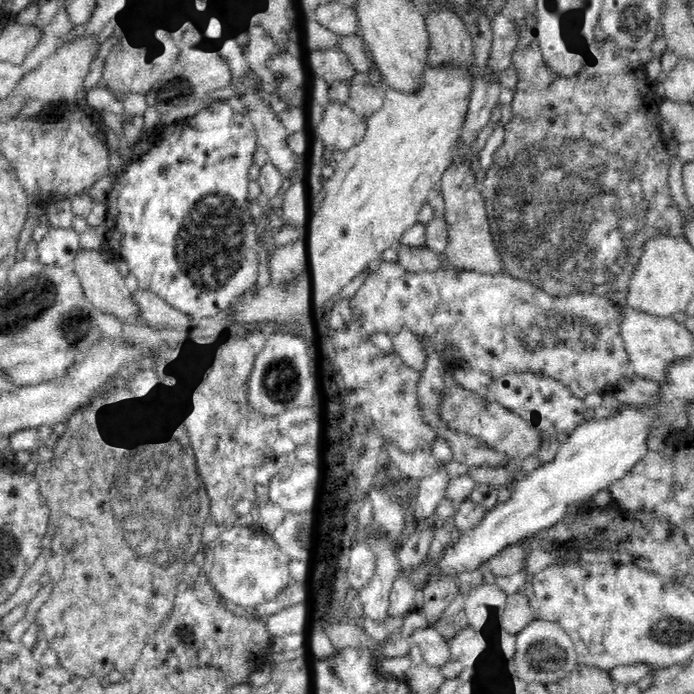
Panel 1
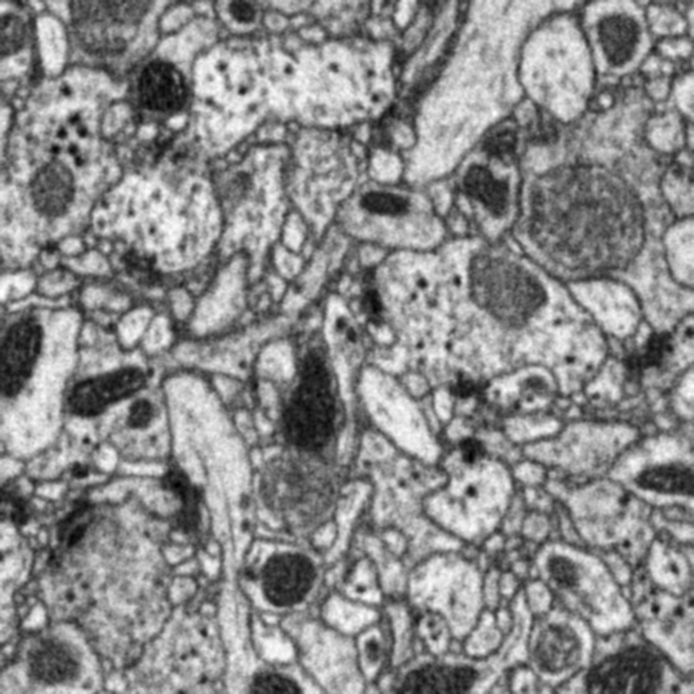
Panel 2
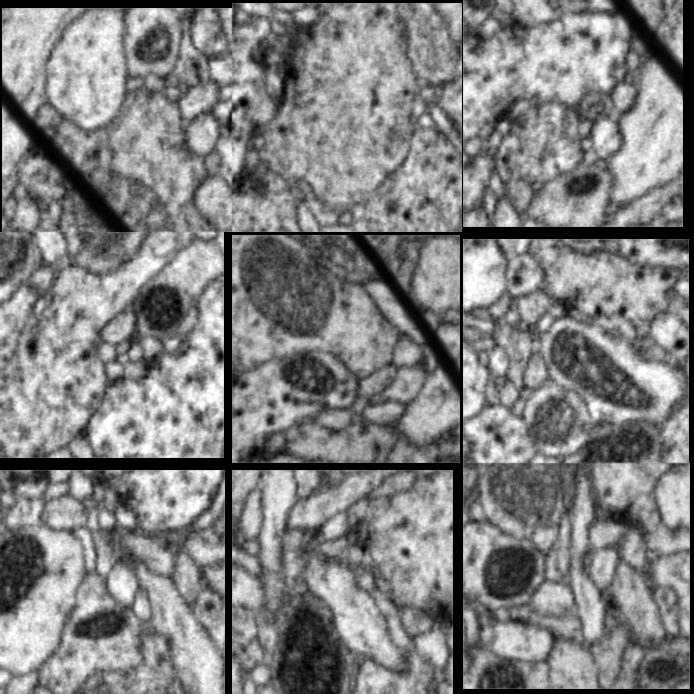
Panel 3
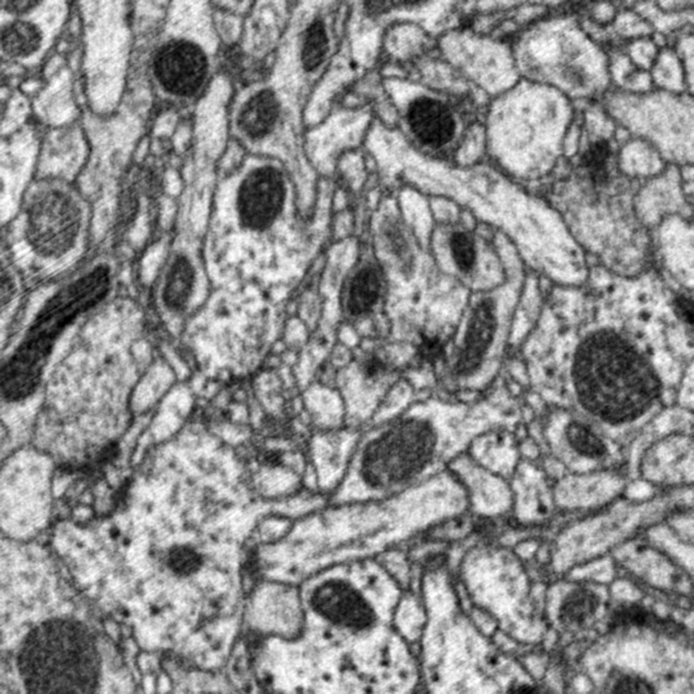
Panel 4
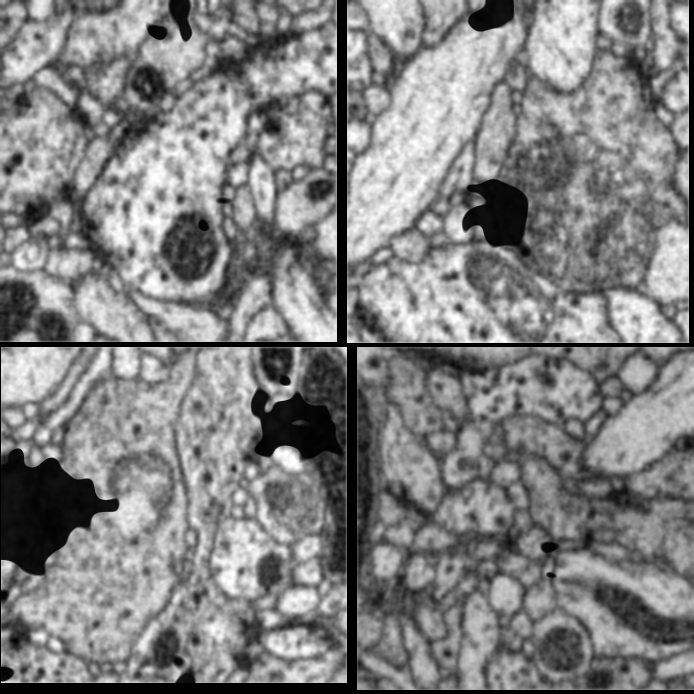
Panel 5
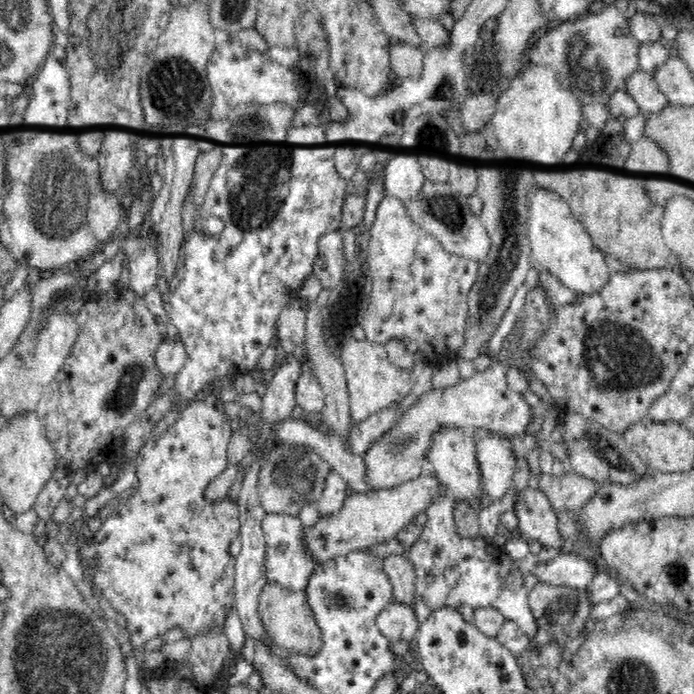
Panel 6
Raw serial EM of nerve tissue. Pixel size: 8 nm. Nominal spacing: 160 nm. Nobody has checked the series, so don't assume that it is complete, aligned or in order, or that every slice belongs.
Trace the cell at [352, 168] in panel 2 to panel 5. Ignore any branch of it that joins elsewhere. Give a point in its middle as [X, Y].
[297, 135]

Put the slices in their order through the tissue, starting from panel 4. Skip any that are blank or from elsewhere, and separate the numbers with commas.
4, 6, 2, 3, 5, 1

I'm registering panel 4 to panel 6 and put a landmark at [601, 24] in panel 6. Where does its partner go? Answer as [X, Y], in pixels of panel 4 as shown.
[602, 19]

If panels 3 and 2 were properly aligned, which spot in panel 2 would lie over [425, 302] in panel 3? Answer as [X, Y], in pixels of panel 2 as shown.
[674, 288]

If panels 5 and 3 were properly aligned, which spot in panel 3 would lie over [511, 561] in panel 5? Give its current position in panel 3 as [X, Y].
[502, 337]

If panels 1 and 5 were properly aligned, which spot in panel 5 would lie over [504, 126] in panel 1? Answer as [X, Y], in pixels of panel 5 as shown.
[509, 121]

